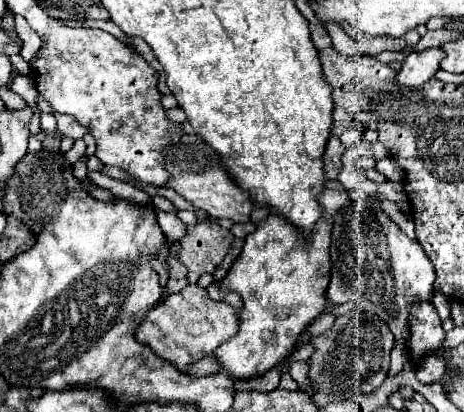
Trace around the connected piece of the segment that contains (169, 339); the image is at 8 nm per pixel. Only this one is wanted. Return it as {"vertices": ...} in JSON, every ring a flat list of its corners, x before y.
{"vertices":[[191,283,181,293,167,295,157,307,149,311,141,327,137,329,137,339,147,341,147,345,163,359,173,363,179,371,207,355,215,353,219,343,225,343,239,329,239,315,227,301,213,301,207,297,205,289]]}

